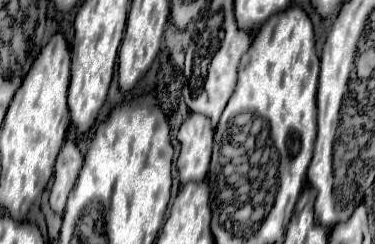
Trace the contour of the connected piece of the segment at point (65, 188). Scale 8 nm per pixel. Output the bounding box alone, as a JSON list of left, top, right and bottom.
[50,140,84,214]

